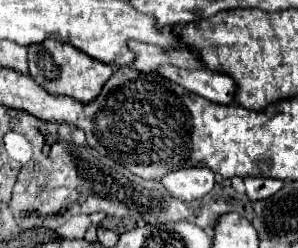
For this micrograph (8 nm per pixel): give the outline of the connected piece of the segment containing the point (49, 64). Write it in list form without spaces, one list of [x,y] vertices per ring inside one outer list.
[[[44,41],[44,45],[30,45],[28,47],[28,63],[30,63],[30,77],[50,95],[64,95],[72,97],[80,103],[94,101],[104,81],[110,79],[112,67],[104,65],[100,61],[92,61],[90,57],[84,57],[78,49],[72,49],[70,45],[64,45],[60,41]]]

